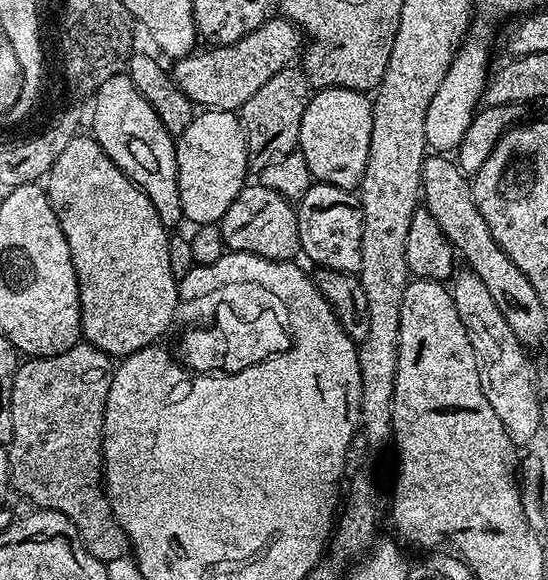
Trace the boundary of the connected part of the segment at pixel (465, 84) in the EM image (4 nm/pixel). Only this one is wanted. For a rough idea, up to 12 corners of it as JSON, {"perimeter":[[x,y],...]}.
{"perimeter":[[468,36],[425,115],[435,151],[458,150],[487,88],[487,41]]}

